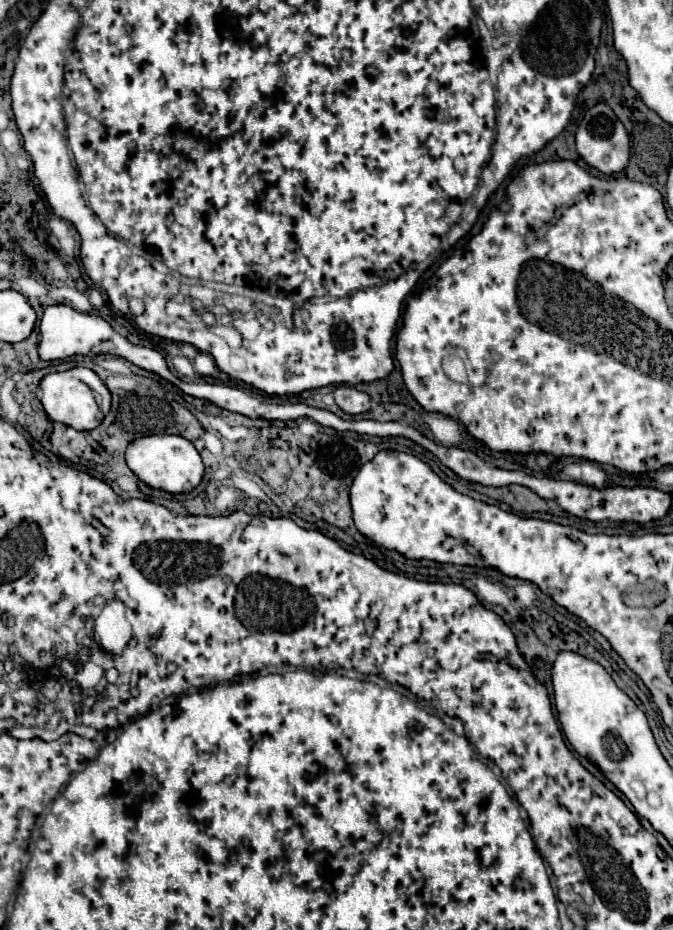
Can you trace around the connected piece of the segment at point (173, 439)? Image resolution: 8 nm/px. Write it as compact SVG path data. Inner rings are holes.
M142 436L136 438L126 448L126 462L128 468L150 488L158 488L164 492L190 492L194 490L202 476L204 476L204 464L194 448L194 444L182 436Z

